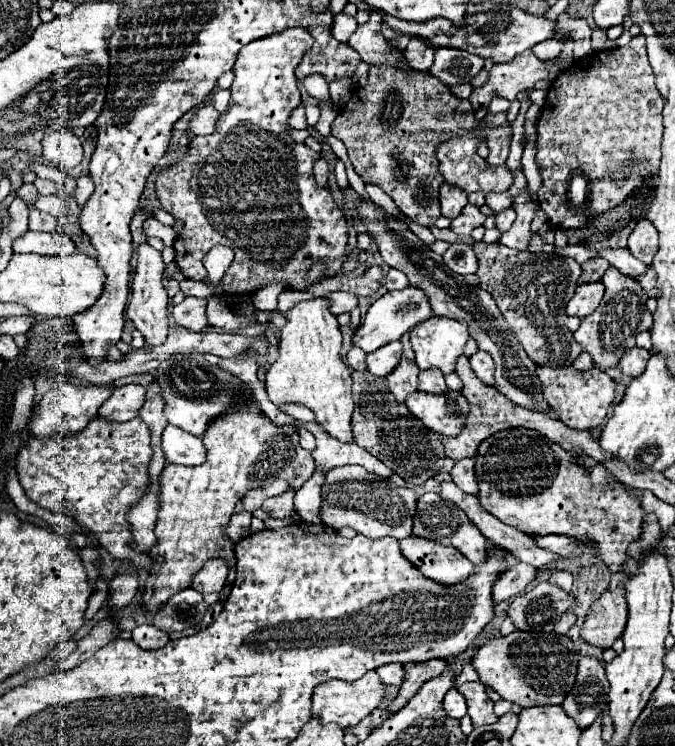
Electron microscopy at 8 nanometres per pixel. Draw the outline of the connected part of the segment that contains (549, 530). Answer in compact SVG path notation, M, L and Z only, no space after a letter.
M509 428L491 434L485 442L481 442L477 450L475 474L479 484L477 498L483 510L497 516L503 524L531 536L565 534L575 540L593 540L597 544L597 556L613 572L619 572L629 544L635 542L641 534L645 514L641 510L637 492L625 490L621 482L613 480L603 466L595 466L591 474L581 470L569 452L565 452L559 444L551 442L535 430Z

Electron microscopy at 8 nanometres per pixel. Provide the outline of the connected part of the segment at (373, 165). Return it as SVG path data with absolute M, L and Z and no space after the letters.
M389 42L399 66L371 66L365 86L359 86L331 124L331 134L343 140L355 172L381 186L397 208L417 224L433 228L439 212L439 186L443 178L437 170L437 144L461 136L477 126L477 116L469 100L457 98L449 86L429 72L417 72L405 62L395 42Z

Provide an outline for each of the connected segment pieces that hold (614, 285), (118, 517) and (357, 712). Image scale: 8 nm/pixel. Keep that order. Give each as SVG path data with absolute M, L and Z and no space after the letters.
M609 266L605 276L601 278L601 282L607 288L605 296L603 296L601 304L597 306L597 310L581 322L579 330L575 332L575 340L583 352L591 354L597 368L607 370L607 368L615 368L621 360L621 354L625 354L625 350L631 350L635 346L635 336L639 332L651 328L653 318L645 306L647 294L639 286L637 280L621 274L615 266Z
M93 418L93 422L89 422L89 426L85 430L81 430L81 434L53 434L53 438L31 438L17 454L17 474L19 474L19 482L21 482L27 498L33 500L39 508L45 508L45 510L51 510L51 512L59 512L59 514L65 514L65 516L73 518L75 522L85 526L113 558L129 560L129 562L133 562L133 566L137 570L147 570L149 572L153 568L153 558L149 554L141 554L141 552L135 550L135 546L133 546L133 532L131 532L131 526L127 524L127 514L129 514L133 502L139 502L149 490L149 470L147 470L149 468L149 458L151 458L149 428L145 426L145 422L141 422L141 418L133 418L133 422L123 422L121 426L117 426L117 422L105 422L103 418Z
M369 672L365 676L361 676L355 682L341 682L341 680L329 680L323 682L321 686L317 686L313 690L313 718L317 718L321 724L337 724L343 728L351 728L357 726L367 714L371 714L379 702L383 698L383 682L379 680L379 676L375 672Z

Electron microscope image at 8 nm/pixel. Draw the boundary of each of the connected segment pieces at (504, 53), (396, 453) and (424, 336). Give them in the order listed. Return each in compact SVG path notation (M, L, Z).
M501 6L493 12L479 12L471 14L465 20L463 28L451 26L445 18L433 18L429 22L405 22L393 16L383 16L383 20L399 34L411 34L411 36L423 36L427 38L435 48L439 46L451 46L459 50L467 50L469 54L477 54L481 58L491 58L493 62L511 62L517 54L531 50L535 44L549 40L555 36L557 20L549 20L547 16L537 14L525 14L525 10L515 10L513 6Z
M351 372L353 376L353 396L355 396L355 412L353 412L353 438L355 444L365 448L369 454L385 462L395 474L405 478L411 484L423 484L425 480L439 474L443 466L443 444L441 438L425 428L405 404L397 404L393 394L385 388L385 382L369 372Z
M431 316L427 322L413 326L409 338L421 370L437 368L443 374L449 374L455 370L455 362L463 354L469 332L453 318Z

